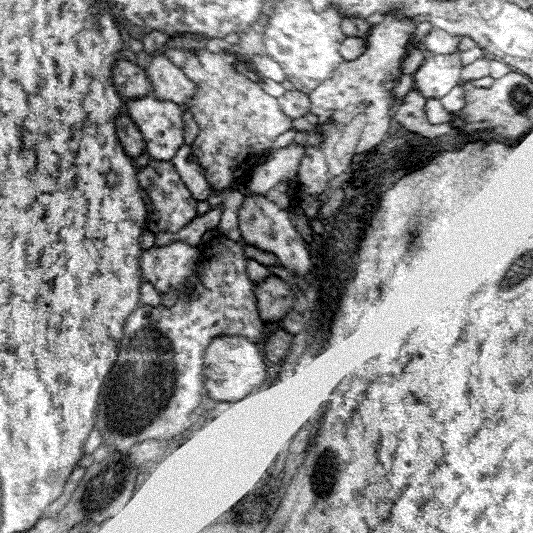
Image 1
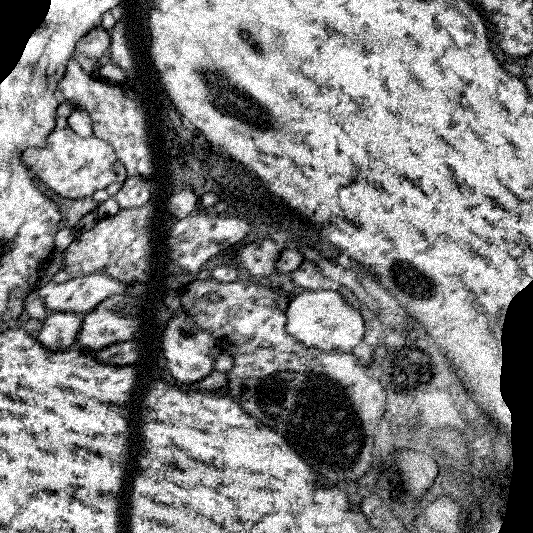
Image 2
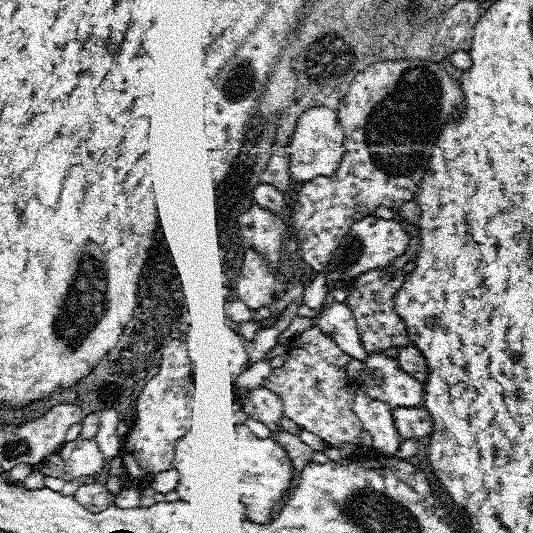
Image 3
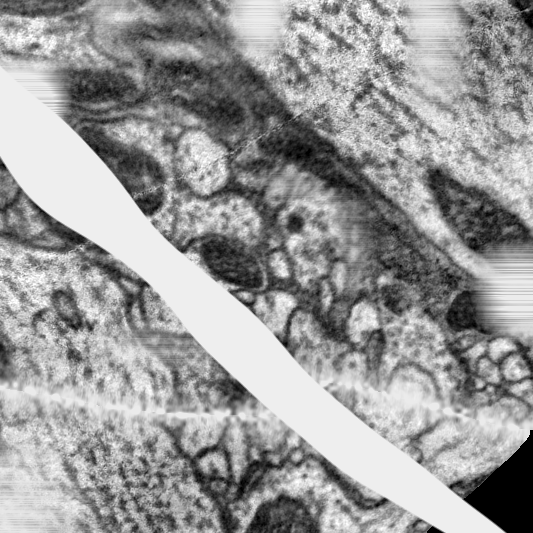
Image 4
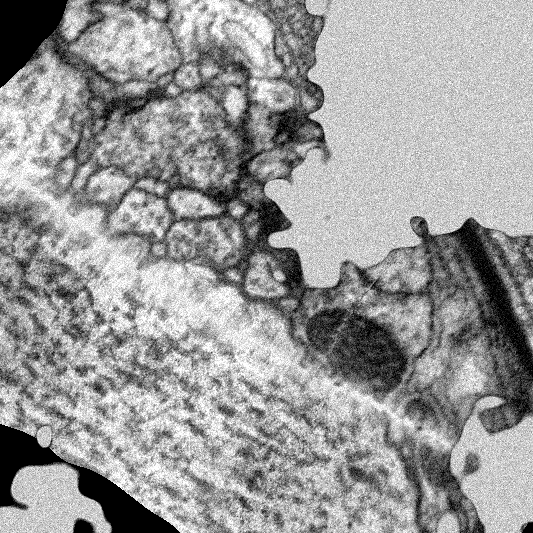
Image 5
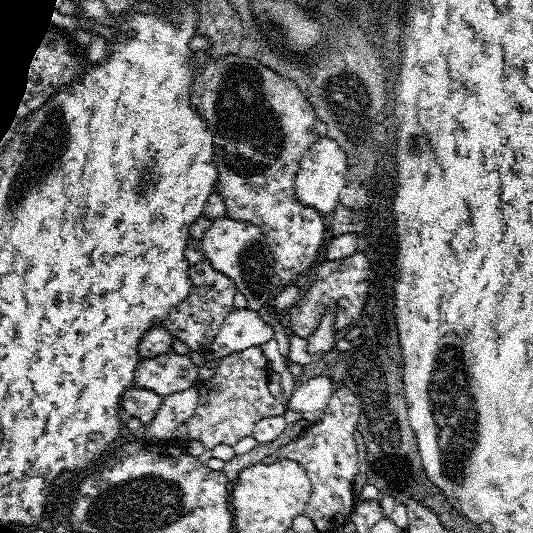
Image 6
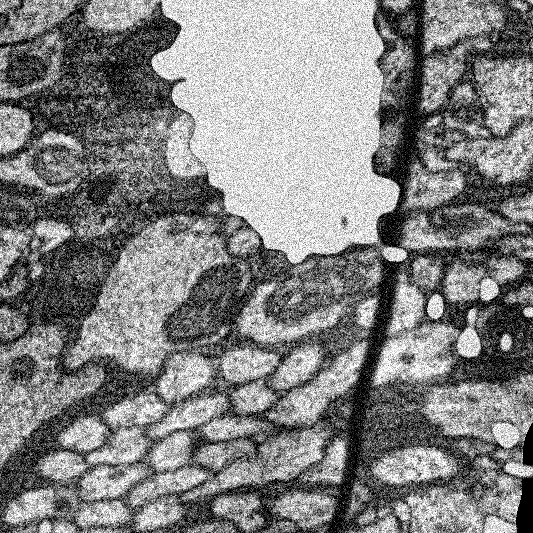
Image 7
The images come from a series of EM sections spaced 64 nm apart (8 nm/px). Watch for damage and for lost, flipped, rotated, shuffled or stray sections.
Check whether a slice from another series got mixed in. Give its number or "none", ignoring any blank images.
7

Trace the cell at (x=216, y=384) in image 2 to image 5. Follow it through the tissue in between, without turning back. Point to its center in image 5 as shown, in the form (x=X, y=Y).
(x=288, y=305)

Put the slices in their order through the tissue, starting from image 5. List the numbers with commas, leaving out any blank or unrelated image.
5, 1, 2, 3, 6, 4

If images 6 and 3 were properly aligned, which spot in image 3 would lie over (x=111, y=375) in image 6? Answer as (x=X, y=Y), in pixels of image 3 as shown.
(x=445, y=406)

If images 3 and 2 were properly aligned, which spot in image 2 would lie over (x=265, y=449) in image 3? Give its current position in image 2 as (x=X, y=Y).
(x=96, y=183)

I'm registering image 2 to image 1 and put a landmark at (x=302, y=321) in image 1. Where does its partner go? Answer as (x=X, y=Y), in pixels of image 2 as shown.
(x=291, y=243)

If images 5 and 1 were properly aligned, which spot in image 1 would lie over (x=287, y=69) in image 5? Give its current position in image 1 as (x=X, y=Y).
(x=347, y=176)

